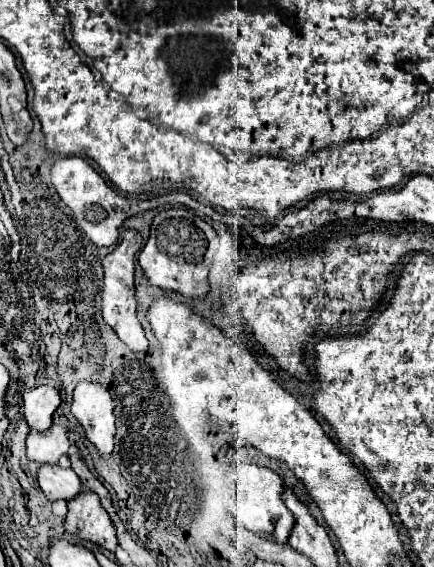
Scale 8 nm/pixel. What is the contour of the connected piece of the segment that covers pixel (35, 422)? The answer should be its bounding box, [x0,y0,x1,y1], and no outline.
[24,385,62,431]

